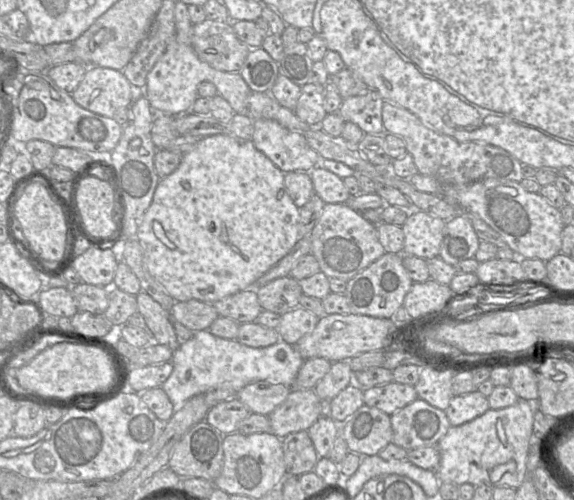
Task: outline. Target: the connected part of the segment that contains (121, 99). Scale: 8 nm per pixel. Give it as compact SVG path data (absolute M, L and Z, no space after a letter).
M88 66L83 80L71 95L82 108L105 117L114 118L119 110L130 107L135 101L136 88L131 85L120 70Z

